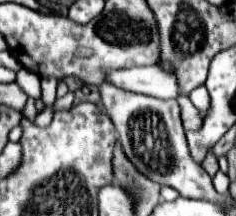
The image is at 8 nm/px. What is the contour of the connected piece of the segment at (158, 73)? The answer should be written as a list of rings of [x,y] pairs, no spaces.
[[[157,65],[151,67],[129,67],[129,69],[109,69],[103,81],[121,87],[131,93],[143,93],[157,99],[177,99],[177,79],[175,75],[163,71]]]

